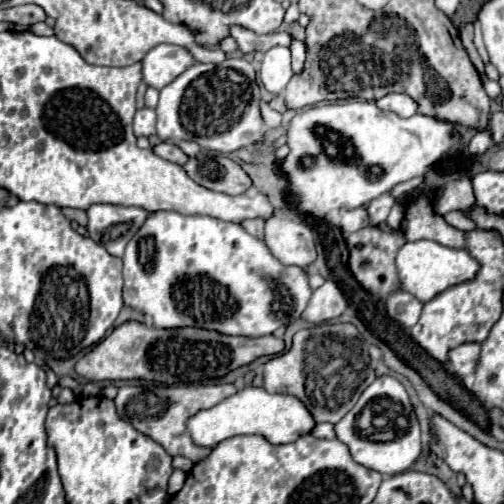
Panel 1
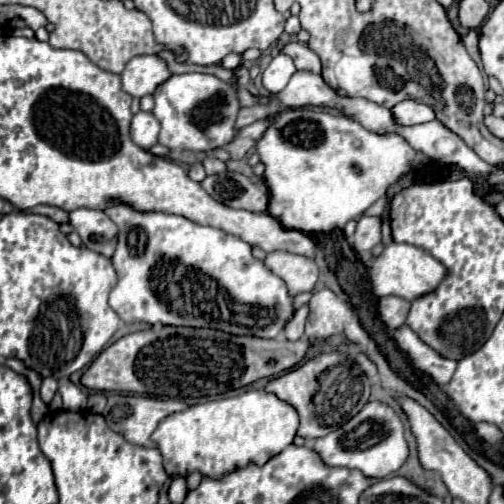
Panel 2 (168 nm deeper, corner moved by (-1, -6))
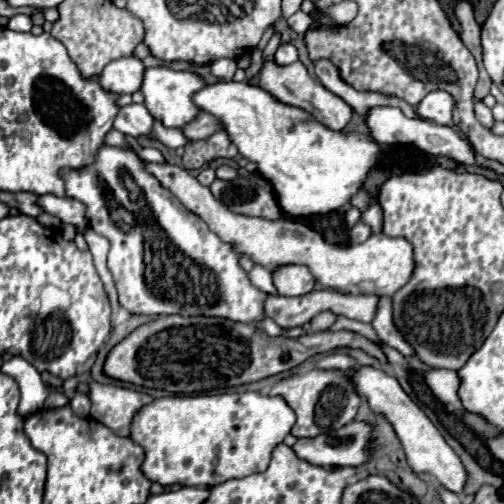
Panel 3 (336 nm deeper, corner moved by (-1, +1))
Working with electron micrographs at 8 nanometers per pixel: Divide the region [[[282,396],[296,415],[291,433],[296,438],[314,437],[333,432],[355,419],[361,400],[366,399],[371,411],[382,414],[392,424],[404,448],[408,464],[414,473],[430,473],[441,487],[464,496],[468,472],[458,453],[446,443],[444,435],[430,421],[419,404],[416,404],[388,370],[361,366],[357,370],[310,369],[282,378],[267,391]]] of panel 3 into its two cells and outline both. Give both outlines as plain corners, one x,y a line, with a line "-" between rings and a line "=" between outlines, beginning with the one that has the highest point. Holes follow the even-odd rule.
361,366
352,370
356,390
362,399
366,399
371,411
382,414
392,424
404,448
408,464
414,473
430,473
441,487
459,496
464,496
468,472
458,453
446,443
444,435
430,421
419,404
416,404
398,383
398,379
388,370
=
310,369
282,378
267,391
272,396
282,396
296,415
291,433
296,438
314,437
333,432
355,419
362,397
356,390
356,383
349,371

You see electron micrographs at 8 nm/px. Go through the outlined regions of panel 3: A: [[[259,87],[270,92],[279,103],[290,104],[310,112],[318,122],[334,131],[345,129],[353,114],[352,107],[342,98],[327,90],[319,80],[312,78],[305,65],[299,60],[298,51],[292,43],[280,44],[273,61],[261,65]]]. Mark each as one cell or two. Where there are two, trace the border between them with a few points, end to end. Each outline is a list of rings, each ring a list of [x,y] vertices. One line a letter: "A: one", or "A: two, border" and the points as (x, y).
A: two, border (298, 60), (287, 65), (277, 64), (272, 61)

